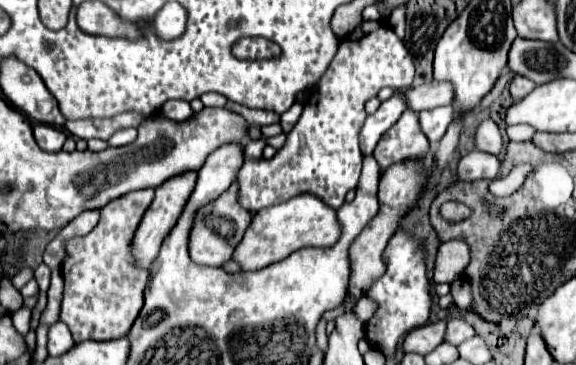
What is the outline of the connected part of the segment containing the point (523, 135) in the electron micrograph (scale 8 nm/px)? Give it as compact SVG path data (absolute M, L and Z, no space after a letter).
M520 124L520 126L508 126L508 128L506 128L508 138L510 138L510 140L518 140L518 142L530 140L534 132L536 132L536 130L534 130L532 126L522 126L522 124Z

